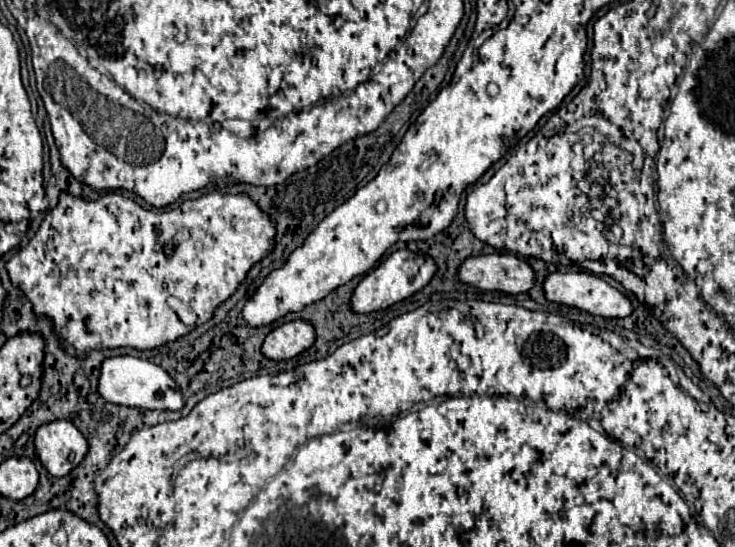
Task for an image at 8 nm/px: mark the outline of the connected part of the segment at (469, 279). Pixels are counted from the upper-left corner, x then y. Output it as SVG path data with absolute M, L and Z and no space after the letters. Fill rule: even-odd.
M506 252L466 258L458 270L458 278L474 288L498 290L506 294L528 292L536 282L532 266L524 258Z

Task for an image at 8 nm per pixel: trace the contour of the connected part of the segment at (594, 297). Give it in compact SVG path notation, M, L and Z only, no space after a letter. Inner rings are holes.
M566 272L566 274L550 274L544 280L544 294L548 300L574 306L578 310L590 312L594 316L604 316L604 318L626 318L634 312L632 302L616 288L606 284L602 278L588 274L588 272Z

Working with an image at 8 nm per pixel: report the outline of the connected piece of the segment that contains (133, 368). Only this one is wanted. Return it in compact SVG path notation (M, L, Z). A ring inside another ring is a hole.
M136 356L106 358L106 362L102 362L100 368L98 390L106 402L134 406L140 410L182 410L184 408L184 396L176 386L174 378L164 368L160 368L158 364L146 358L136 358Z

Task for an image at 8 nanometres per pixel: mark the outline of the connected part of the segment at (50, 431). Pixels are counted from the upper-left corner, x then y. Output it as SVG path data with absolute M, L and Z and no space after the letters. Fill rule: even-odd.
M66 420L40 426L34 444L42 466L56 478L68 476L88 452L88 440Z

